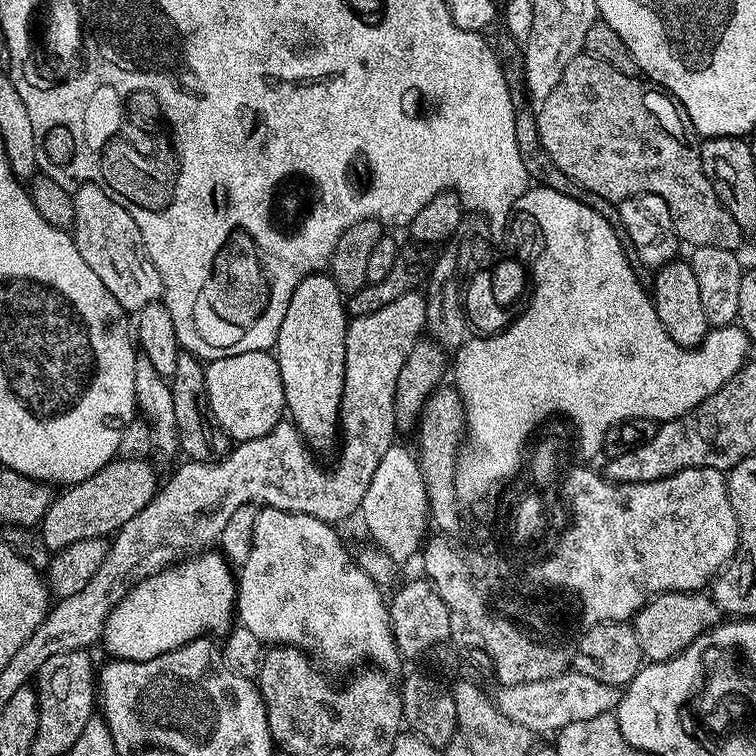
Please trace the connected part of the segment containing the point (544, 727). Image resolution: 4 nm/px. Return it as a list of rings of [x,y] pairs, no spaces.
[[[569,670],[542,682],[505,684],[497,687],[494,703],[498,711],[535,734],[558,734],[570,722],[586,722],[586,718],[598,718],[607,712],[615,713],[620,704],[621,689],[615,684],[598,682],[588,674]]]

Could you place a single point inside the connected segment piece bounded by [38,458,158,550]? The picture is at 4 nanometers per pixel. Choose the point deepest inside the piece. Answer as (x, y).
(98, 506)

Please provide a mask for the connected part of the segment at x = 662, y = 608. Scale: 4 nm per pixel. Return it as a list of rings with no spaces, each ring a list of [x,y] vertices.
[[[703,591],[662,592],[640,607],[634,617],[634,627],[645,661],[655,662],[674,658],[702,633],[715,628],[721,620],[720,607],[712,601],[711,595]]]

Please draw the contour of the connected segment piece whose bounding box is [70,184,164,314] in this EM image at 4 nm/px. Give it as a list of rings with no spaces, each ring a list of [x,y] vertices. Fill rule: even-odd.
[[[81,184],[71,195],[74,220],[70,232],[86,266],[90,266],[90,270],[102,278],[102,286],[106,286],[106,290],[110,290],[110,294],[114,294],[116,301],[129,313],[139,313],[147,304],[157,303],[164,291],[164,284],[146,254],[138,222],[134,222],[125,208],[118,206],[118,202],[114,202],[108,191],[98,184]]]

